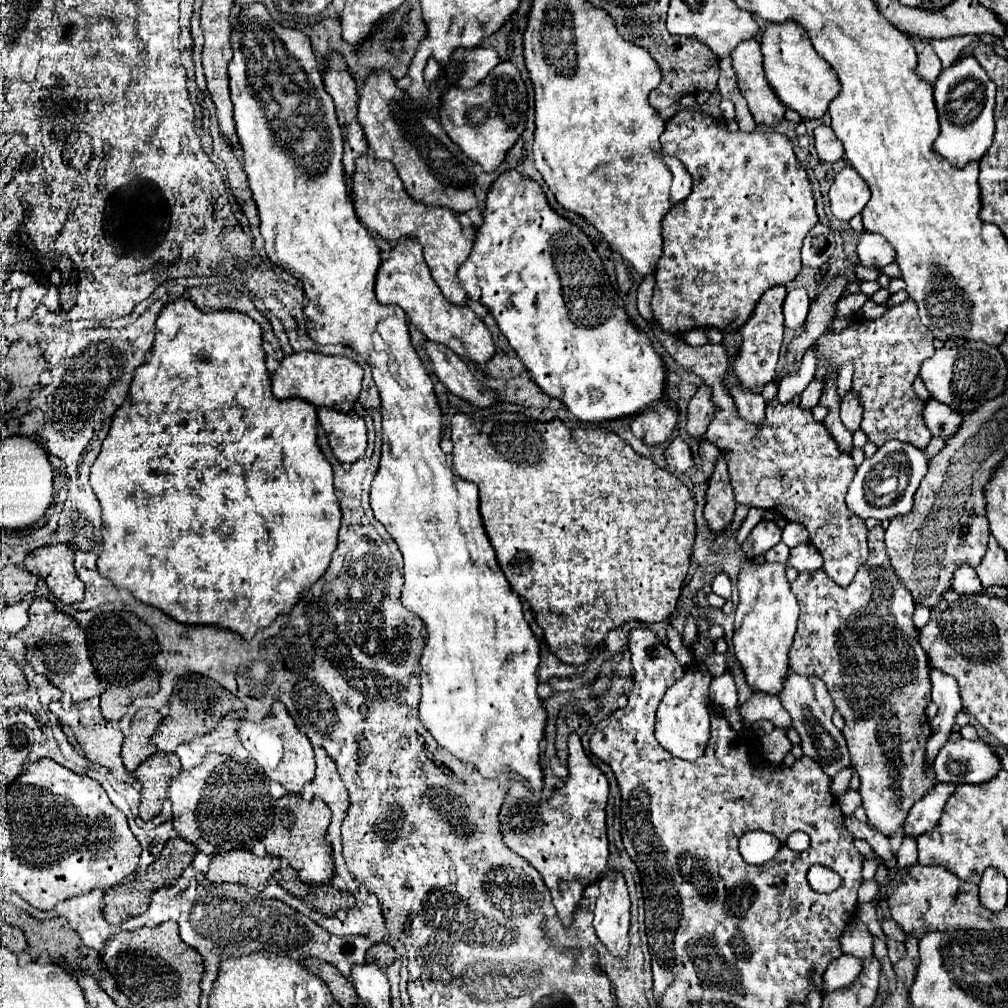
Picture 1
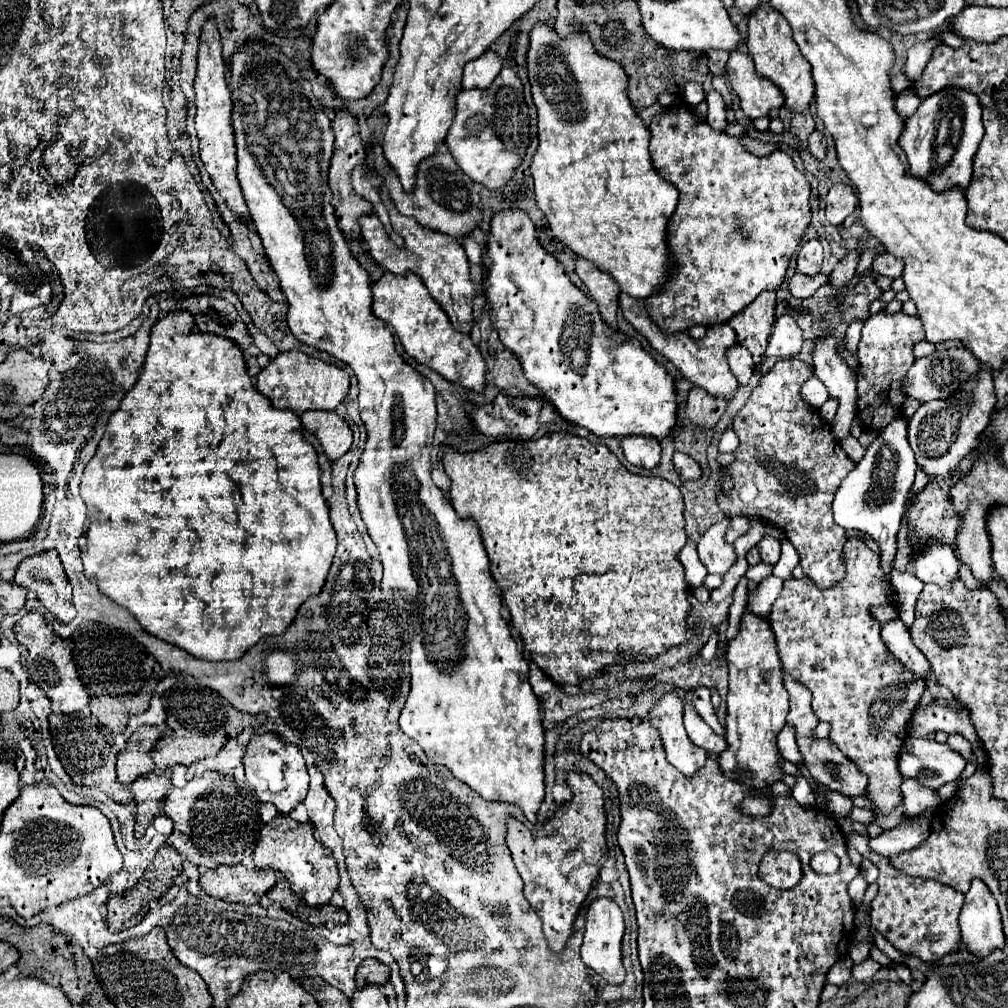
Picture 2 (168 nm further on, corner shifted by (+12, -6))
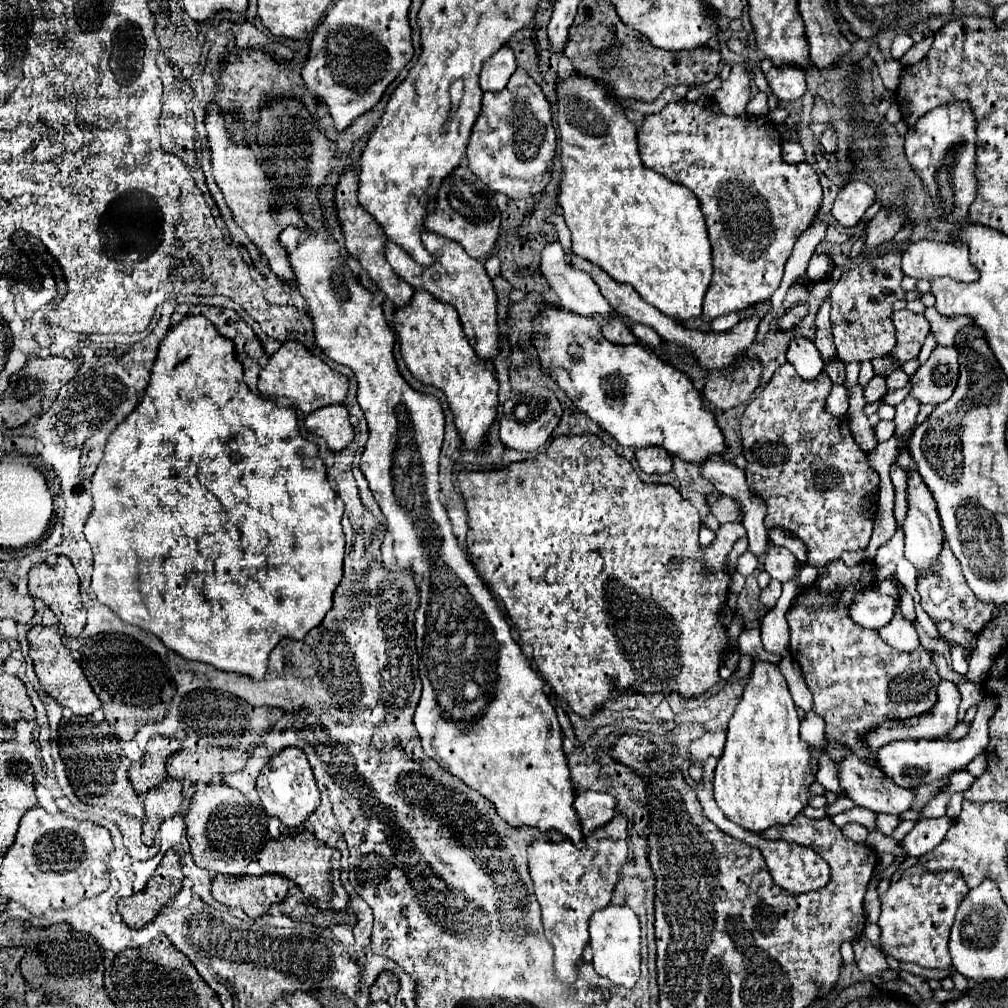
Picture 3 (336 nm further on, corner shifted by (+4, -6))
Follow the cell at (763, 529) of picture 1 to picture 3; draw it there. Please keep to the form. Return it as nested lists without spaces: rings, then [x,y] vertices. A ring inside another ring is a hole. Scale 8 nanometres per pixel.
[[[772,546],[766,554],[766,562],[764,562],[764,570],[780,582],[790,580],[796,574],[796,556],[782,546]]]

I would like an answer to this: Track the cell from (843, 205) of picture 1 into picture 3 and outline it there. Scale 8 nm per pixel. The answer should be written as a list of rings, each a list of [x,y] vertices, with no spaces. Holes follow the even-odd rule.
[[[848,182],[838,192],[832,214],[842,226],[856,226],[872,202],[874,190],[866,182]]]

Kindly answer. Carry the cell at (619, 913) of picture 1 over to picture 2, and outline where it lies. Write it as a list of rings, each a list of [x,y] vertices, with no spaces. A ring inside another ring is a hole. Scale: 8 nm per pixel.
[[[598,898],[590,904],[586,916],[586,932],[582,942],[582,962],[600,974],[608,984],[622,984],[626,978],[626,970],[622,966],[622,936],[624,936],[624,918],[622,910],[614,900]]]

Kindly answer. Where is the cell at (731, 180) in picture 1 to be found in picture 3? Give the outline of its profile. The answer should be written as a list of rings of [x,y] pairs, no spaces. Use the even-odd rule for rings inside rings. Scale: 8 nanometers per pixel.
[[[706,96],[696,102],[670,102],[662,112],[650,114],[638,130],[638,148],[644,166],[664,178],[692,190],[700,202],[710,244],[712,244],[712,282],[704,296],[702,318],[712,320],[722,314],[740,312],[770,300],[784,276],[786,260],[796,240],[810,228],[822,206],[822,186],[810,164],[788,164],[780,152],[782,138],[770,118],[730,118],[716,108],[716,100]]]

